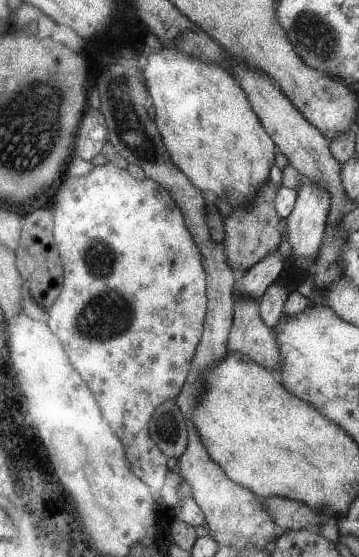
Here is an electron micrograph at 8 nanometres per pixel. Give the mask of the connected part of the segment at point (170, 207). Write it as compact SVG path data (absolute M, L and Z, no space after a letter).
M110 161L103 166L95 167L87 175L67 178L57 190L54 206L53 236L64 266L64 287L53 306L47 309L44 318L49 322L51 330L63 342L63 348L71 358L71 366L75 366L75 370L83 374L87 386L95 390L95 398L99 398L99 406L103 406L103 416L107 418L107 422L111 422L111 426L115 426L115 434L123 438L123 446L127 446L126 459L134 474L147 483L147 486L158 491L165 484L165 476L171 462L152 441L148 425L159 406L165 404L167 400L173 400L175 396L179 396L179 392L182 392L183 382L187 382L187 377L190 376L191 362L194 361L198 349L199 336L203 334L203 318L207 316L209 296L205 260L202 258L201 248L194 241L194 236L186 225L182 208L159 182L155 182L155 179L149 176L143 180L136 179L127 168L120 168Z

